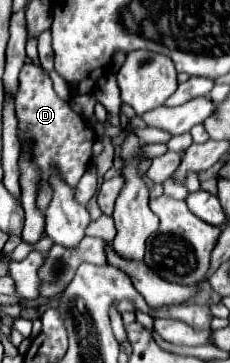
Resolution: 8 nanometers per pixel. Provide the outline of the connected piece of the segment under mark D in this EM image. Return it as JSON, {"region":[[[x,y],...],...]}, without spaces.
{"region":[[[26,63],[20,71],[18,79],[18,95],[16,95],[16,113],[18,113],[18,129],[20,129],[20,139],[30,137],[34,141],[34,163],[42,169],[42,187],[38,193],[38,207],[46,211],[50,199],[52,199],[52,189],[48,183],[50,177],[50,163],[56,163],[60,177],[76,187],[80,177],[84,175],[90,159],[92,159],[92,145],[96,141],[96,133],[92,125],[78,113],[72,111],[70,103],[60,99],[52,87],[50,75],[34,65]]]}

